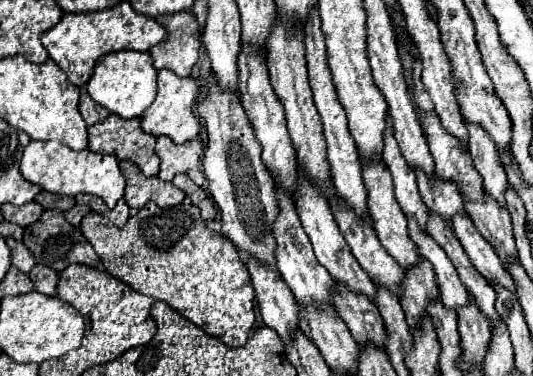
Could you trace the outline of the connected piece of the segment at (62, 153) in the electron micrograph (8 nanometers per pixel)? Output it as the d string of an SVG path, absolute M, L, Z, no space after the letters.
M31 140L23 152L21 158L21 174L27 182L39 184L47 192L55 194L65 194L65 196L77 196L77 194L95 194L103 198L103 202L111 208L117 204L119 198L123 198L125 190L125 178L119 170L119 162L115 156L105 156L97 154L91 150L81 150L75 152L69 146L61 142L37 142Z

